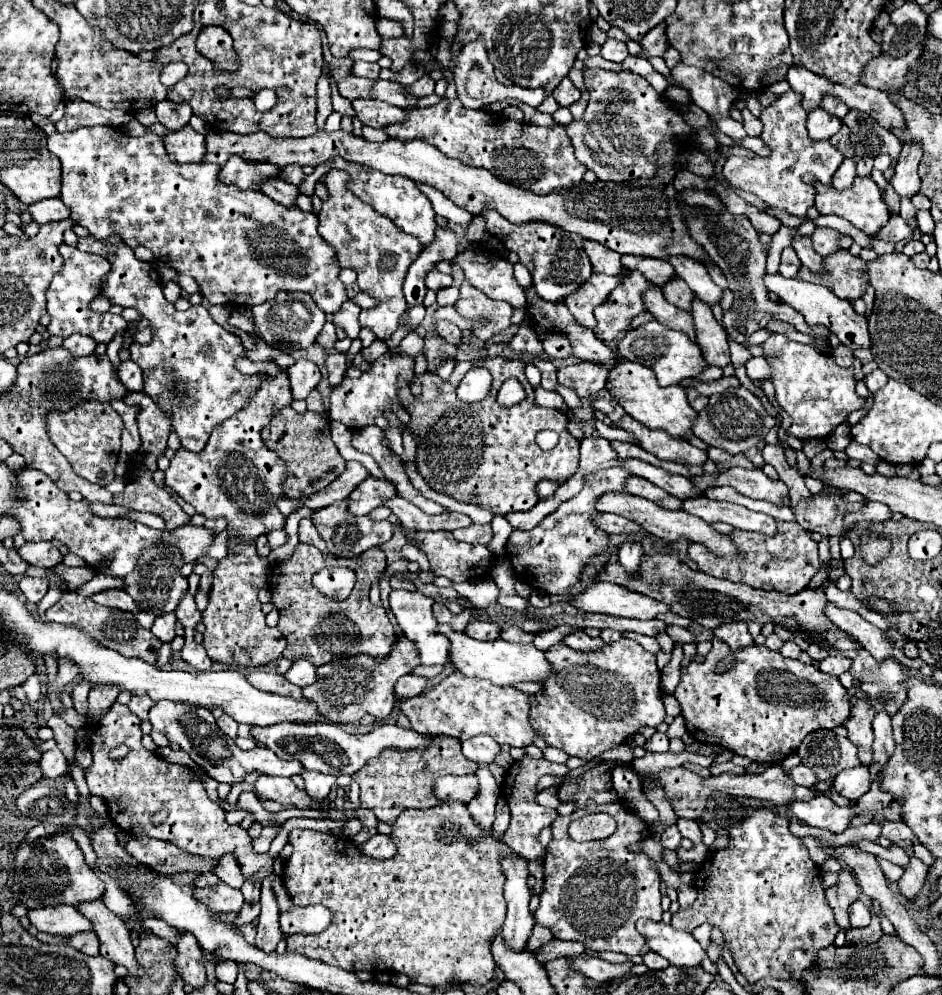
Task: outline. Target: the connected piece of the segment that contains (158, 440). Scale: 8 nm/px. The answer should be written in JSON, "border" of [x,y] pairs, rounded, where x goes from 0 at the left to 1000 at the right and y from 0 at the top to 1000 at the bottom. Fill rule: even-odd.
{"border":[[[136,393],[136,399],[130,401],[134,407],[142,407],[146,409],[146,415],[144,415],[144,423],[146,423],[146,431],[149,431],[149,451],[146,455],[140,459],[138,463],[138,471],[136,471],[136,485],[132,489],[130,495],[121,497],[119,506],[121,508],[130,508],[130,510],[136,510],[140,514],[155,514],[155,516],[163,516],[168,520],[172,520],[176,524],[176,534],[183,534],[191,528],[197,528],[202,526],[202,520],[193,514],[193,510],[187,506],[187,502],[183,502],[183,497],[172,491],[172,489],[166,489],[163,487],[163,473],[168,471],[168,459],[174,457],[176,453],[176,443],[178,443],[178,437],[183,433],[180,429],[180,423],[178,419],[170,413],[170,409],[153,395],[149,393]]]}

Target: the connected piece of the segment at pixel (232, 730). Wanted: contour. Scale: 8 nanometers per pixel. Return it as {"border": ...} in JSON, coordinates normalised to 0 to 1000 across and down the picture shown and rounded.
{"border":[[[238,717],[236,721],[231,721],[231,723],[229,723],[229,727],[231,727],[231,731],[234,731],[234,733],[236,733],[236,735],[238,735],[242,741],[246,741],[246,743],[251,741],[251,733],[253,733],[253,727],[251,727],[246,721],[242,721],[242,719]]]}

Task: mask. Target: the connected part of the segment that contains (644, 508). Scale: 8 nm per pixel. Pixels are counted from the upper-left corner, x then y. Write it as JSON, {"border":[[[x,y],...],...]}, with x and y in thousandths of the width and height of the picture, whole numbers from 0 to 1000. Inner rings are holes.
{"border":[[[643,495],[641,499],[637,499],[637,504],[633,504],[633,514],[654,516],[654,518],[665,520],[665,522],[669,522],[669,524],[675,524],[675,526],[677,526],[679,530],[684,530],[690,538],[701,540],[701,542],[705,542],[705,544],[718,544],[720,540],[726,540],[726,542],[730,542],[730,544],[749,548],[749,550],[756,552],[756,556],[762,558],[762,560],[786,560],[781,548],[777,546],[777,542],[775,542],[773,538],[760,536],[749,524],[745,524],[743,520],[737,520],[737,518],[732,518],[732,516],[728,516],[728,514],[711,514],[711,512],[699,510],[699,508],[692,506],[692,504],[686,504],[686,502],[682,502],[682,499],[673,499],[673,497],[667,497],[667,495]]]}

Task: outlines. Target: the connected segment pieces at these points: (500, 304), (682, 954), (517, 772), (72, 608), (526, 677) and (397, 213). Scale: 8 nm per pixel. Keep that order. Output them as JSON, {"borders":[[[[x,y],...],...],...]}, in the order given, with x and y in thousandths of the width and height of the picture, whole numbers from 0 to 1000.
{"borders":[[[[497,282],[488,288],[488,301],[484,303],[484,311],[490,319],[507,325],[505,331],[499,333],[510,343],[518,343],[524,335],[541,329],[544,309],[537,303],[524,303],[516,298],[512,292],[501,288]]],[[[675,926],[677,938],[686,944],[688,952],[718,972],[741,972],[749,962],[743,948],[730,936],[718,936],[703,926]]],[[[554,761],[552,765],[546,765],[546,769],[539,773],[539,779],[535,783],[535,789],[533,789],[533,799],[541,811],[541,819],[544,819],[544,825],[541,825],[541,831],[539,835],[535,837],[535,845],[556,863],[561,865],[573,865],[577,863],[577,857],[580,853],[571,847],[571,837],[577,833],[577,831],[584,831],[586,825],[590,823],[590,815],[588,813],[582,813],[582,811],[573,811],[569,807],[569,787],[575,779],[603,779],[603,771],[601,769],[592,769],[592,767],[586,767],[586,765],[580,765],[580,763],[567,763],[567,761]]],[[[68,596],[66,602],[49,614],[49,620],[66,628],[81,628],[83,632],[89,632],[89,636],[93,636],[100,644],[106,644],[106,648],[115,648],[115,652],[123,652],[132,660],[149,660],[151,664],[163,666],[172,650],[172,646],[157,632],[146,628],[142,616],[108,610],[96,600],[87,600],[83,596]]],[[[463,628],[463,634],[476,640],[478,664],[495,680],[518,682],[527,688],[546,688],[550,684],[577,684],[586,678],[586,668],[580,664],[577,654],[571,654],[565,646],[539,646],[533,642],[505,644],[490,634],[482,634],[478,628]]],[[[361,158],[352,160],[352,168],[350,170],[363,170],[372,176],[369,180],[369,190],[384,200],[386,204],[391,204],[393,208],[397,208],[403,216],[416,220],[429,234],[444,238],[444,242],[448,244],[448,248],[454,248],[461,242],[461,230],[463,230],[463,222],[461,222],[461,210],[456,200],[442,188],[439,182],[435,182],[433,178],[425,178],[425,176],[410,176],[397,170],[391,170],[386,166],[378,166],[378,164],[369,164]]]]}

